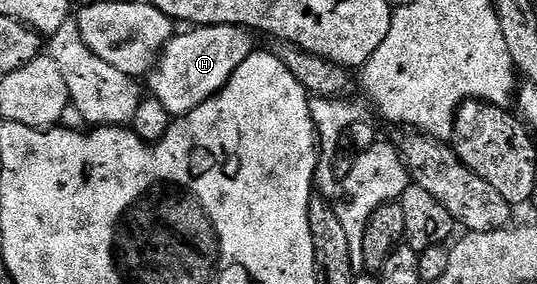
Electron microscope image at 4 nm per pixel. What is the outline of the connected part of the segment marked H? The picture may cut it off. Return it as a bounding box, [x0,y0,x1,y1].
[149,25,256,118]

